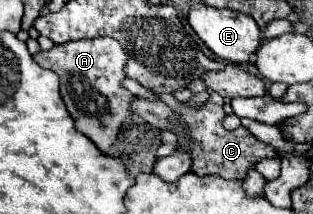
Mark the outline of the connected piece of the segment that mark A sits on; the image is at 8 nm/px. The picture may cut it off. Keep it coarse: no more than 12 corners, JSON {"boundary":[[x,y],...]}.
{"boundary":[[111,37],[33,59],[59,75],[69,115],[103,153],[131,115],[129,59]]}

